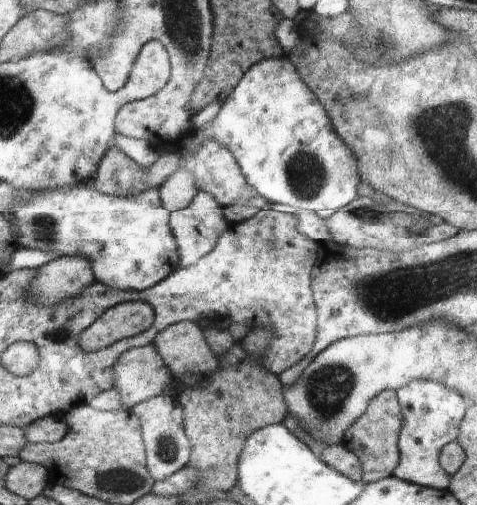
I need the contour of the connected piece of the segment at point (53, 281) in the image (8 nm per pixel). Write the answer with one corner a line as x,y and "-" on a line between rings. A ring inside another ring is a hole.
58,257
47,261
38,269
37,277
27,287
31,301
49,307
57,303
65,303
71,297
85,293
85,289
95,283
91,265
85,257

